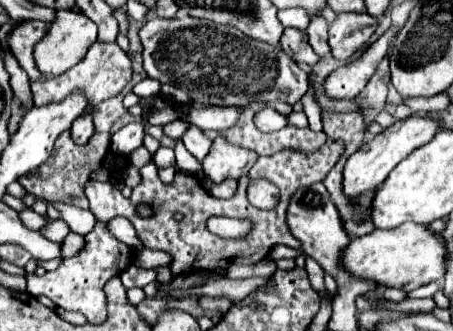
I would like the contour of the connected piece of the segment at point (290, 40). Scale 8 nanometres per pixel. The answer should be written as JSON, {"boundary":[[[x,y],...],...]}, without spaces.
{"boundary":[[[294,27],[284,29],[282,39],[280,39],[280,47],[286,53],[291,52],[293,59],[298,60],[296,62],[304,61],[308,65],[316,65],[318,59],[320,59],[320,57],[316,57],[314,49],[308,43],[306,31],[302,31],[302,29],[294,29]]]}

